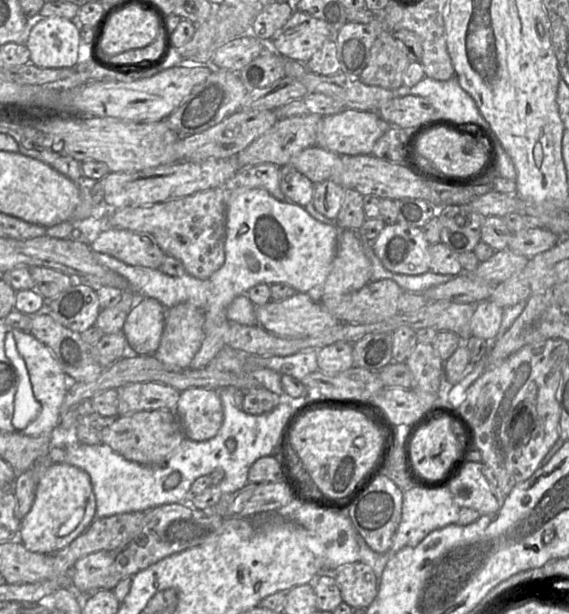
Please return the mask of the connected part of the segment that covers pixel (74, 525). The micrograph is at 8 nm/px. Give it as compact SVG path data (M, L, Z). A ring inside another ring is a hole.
M54 463L37 482L33 505L21 521L19 542L31 552L55 554L82 534L95 519L96 499L89 475L67 463Z

